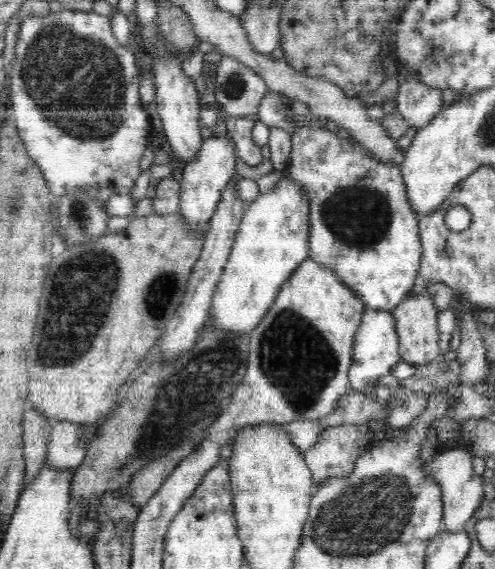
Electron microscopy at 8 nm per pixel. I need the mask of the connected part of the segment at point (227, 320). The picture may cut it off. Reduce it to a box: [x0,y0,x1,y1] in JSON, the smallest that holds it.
[209,177,310,334]

